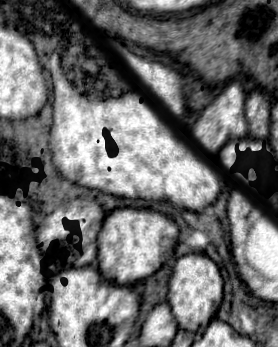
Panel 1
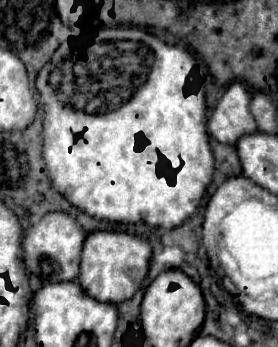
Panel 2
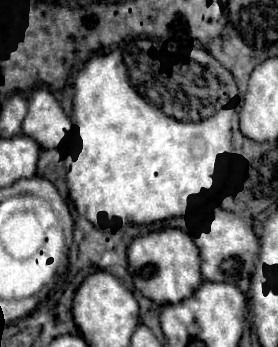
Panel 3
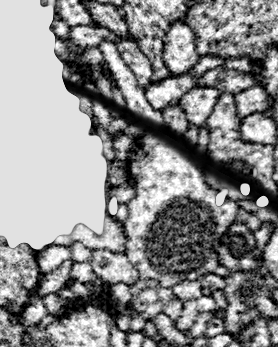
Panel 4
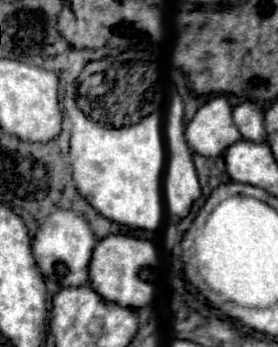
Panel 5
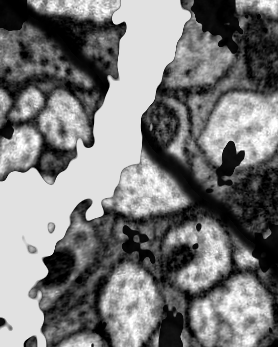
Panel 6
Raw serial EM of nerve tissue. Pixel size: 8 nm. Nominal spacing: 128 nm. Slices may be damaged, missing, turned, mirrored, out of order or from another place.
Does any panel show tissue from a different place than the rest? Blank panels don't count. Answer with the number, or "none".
4

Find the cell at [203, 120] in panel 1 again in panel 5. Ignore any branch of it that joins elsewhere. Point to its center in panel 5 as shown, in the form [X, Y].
[210, 133]

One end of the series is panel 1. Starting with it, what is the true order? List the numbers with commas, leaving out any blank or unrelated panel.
1, 2, 3, 5, 6

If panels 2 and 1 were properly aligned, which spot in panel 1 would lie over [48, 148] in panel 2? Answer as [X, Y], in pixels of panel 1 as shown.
[60, 141]

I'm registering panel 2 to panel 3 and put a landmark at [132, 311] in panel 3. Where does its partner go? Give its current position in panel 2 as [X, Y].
[142, 312]

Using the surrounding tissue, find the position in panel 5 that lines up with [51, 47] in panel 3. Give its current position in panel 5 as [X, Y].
[208, 49]

